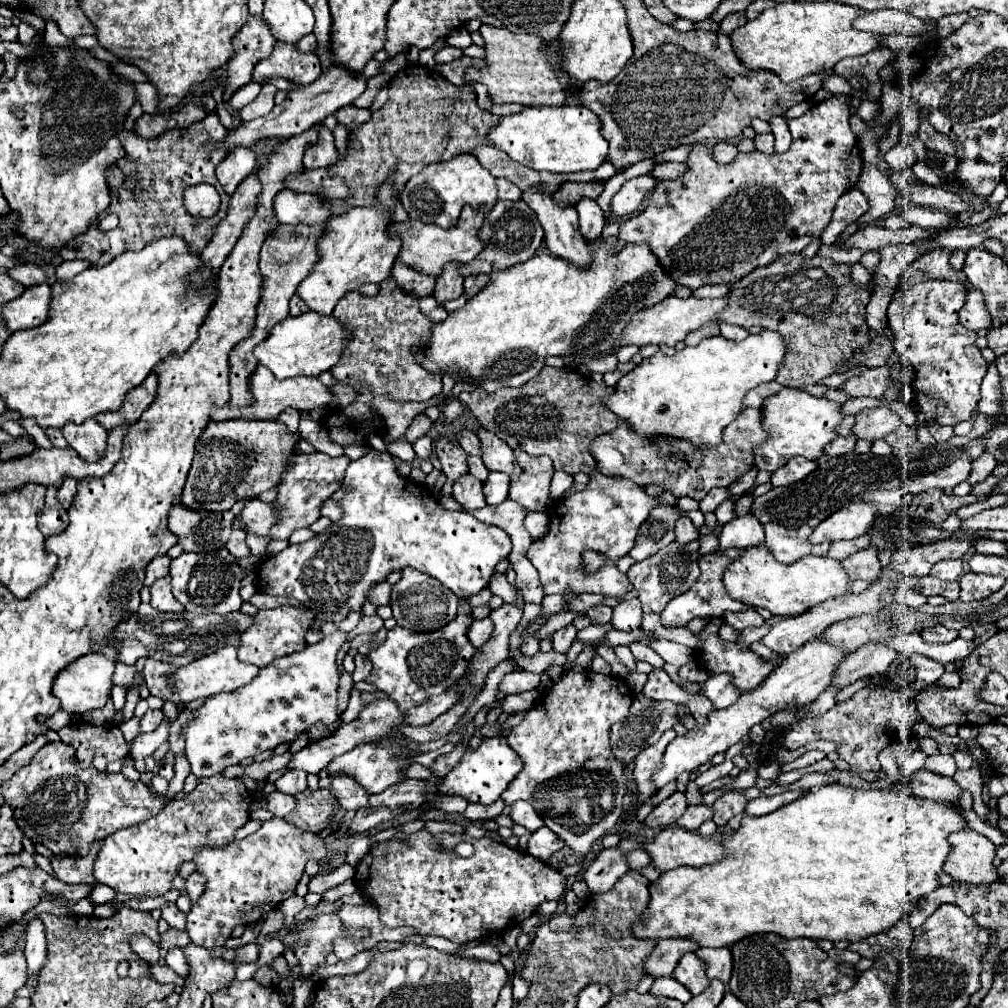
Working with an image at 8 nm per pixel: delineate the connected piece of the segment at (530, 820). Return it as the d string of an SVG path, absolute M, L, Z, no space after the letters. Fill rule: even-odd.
M516 802L516 804L512 804L510 818L512 818L516 824L524 826L526 830L530 830L530 832L536 832L536 830L542 826L542 818L540 818L538 812L534 812L534 808L532 808L530 804L526 804L526 802Z

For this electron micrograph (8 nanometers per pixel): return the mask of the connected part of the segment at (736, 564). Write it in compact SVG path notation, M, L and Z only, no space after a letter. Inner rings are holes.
M764 544L742 550L742 554L726 568L722 580L734 600L752 608L766 608L774 616L800 616L808 608L828 598L850 592L850 578L836 560L828 556L806 556L794 564L780 564Z

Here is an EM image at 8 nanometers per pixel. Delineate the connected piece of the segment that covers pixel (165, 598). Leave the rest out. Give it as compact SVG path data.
M170 576L156 580L150 586L150 594L152 594L152 608L160 610L160 612L182 612L182 604L178 604L178 600L172 596L172 586L170 586Z

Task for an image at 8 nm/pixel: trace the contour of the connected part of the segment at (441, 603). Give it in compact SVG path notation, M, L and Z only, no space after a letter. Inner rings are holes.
M404 568L400 582L392 586L390 606L398 626L408 628L412 632L434 632L438 628L444 628L450 620L454 620L458 612L458 596L454 596L454 592L450 592L438 580L430 580L430 576L416 572L414 568ZM428 582L430 582L430 588L416 588Z

